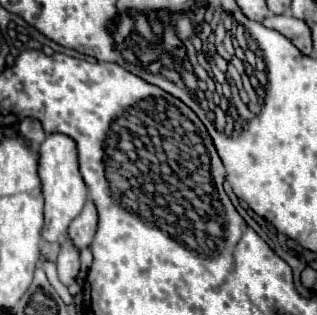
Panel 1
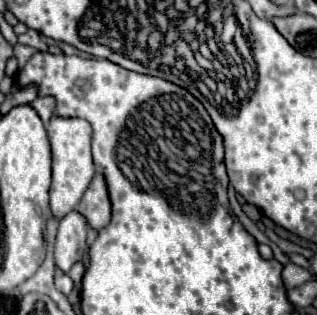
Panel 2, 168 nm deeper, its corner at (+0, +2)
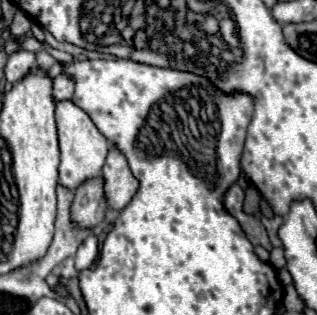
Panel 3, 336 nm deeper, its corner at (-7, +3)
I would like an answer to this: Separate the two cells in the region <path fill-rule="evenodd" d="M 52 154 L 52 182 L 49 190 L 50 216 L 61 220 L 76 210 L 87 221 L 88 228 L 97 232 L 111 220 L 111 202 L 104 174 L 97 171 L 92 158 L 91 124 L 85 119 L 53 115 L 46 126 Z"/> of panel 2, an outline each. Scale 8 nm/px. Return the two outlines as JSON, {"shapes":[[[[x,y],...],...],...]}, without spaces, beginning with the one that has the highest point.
{"shapes":[[[[53,115],[46,126],[52,154],[52,182],[49,190],[50,216],[61,220],[66,214],[76,210],[83,194],[97,172],[92,158],[91,124],[85,119],[64,118]]],[[[100,171],[95,175],[83,194],[83,198],[76,207],[76,211],[83,215],[88,228],[97,232],[109,224],[111,220],[111,202],[107,193],[104,174]]]]}

